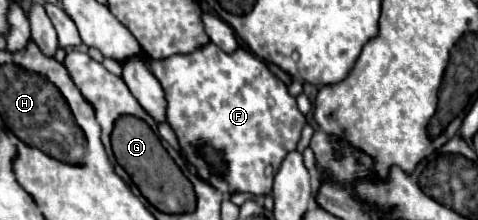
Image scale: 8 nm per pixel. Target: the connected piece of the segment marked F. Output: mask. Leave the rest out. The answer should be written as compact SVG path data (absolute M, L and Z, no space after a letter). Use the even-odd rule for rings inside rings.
M208 43L190 55L172 55L168 59L150 63L154 77L160 83L164 79L164 93L168 101L168 123L178 135L180 154L185 161L190 161L196 168L197 175L204 181L211 180L210 167L206 161L202 161L202 157L196 155L196 149L202 145L212 145L212 149L218 151L218 155L226 165L226 177L222 177L224 193L242 191L254 195L268 195L272 191L274 173L278 171L282 159L292 149L296 149L296 143L300 141L300 131L306 123L298 105L296 103L290 105L290 101L296 101L296 97L290 95L288 87L254 53L246 49L224 53L214 43Z

